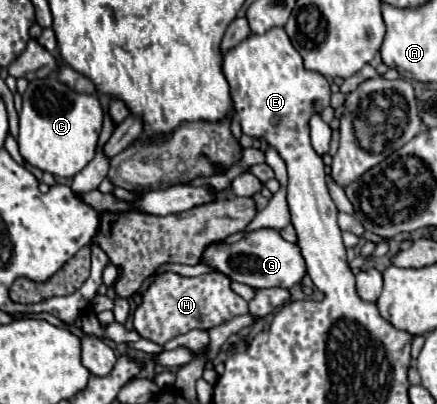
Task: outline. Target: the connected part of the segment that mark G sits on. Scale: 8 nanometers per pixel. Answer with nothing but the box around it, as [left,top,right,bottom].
[203,228,307,290]

